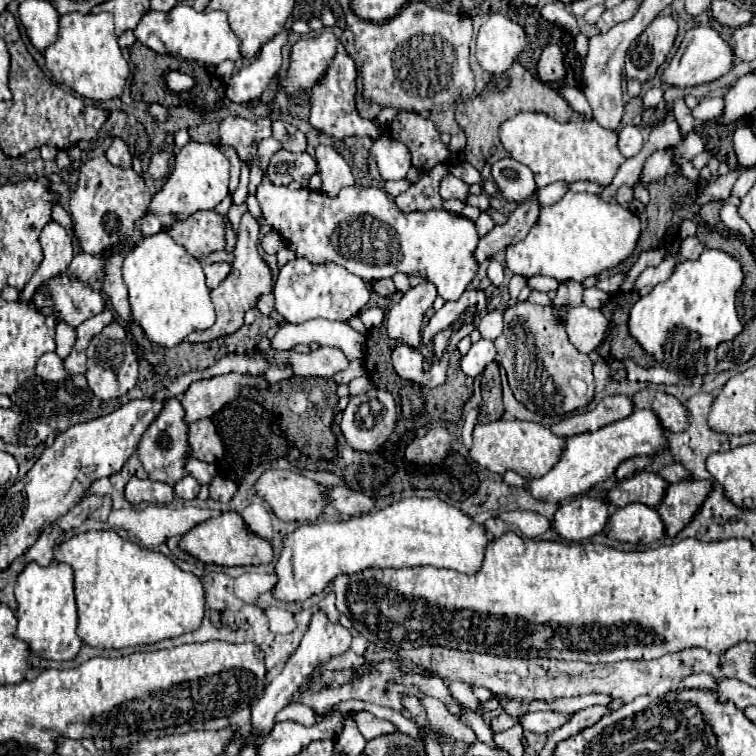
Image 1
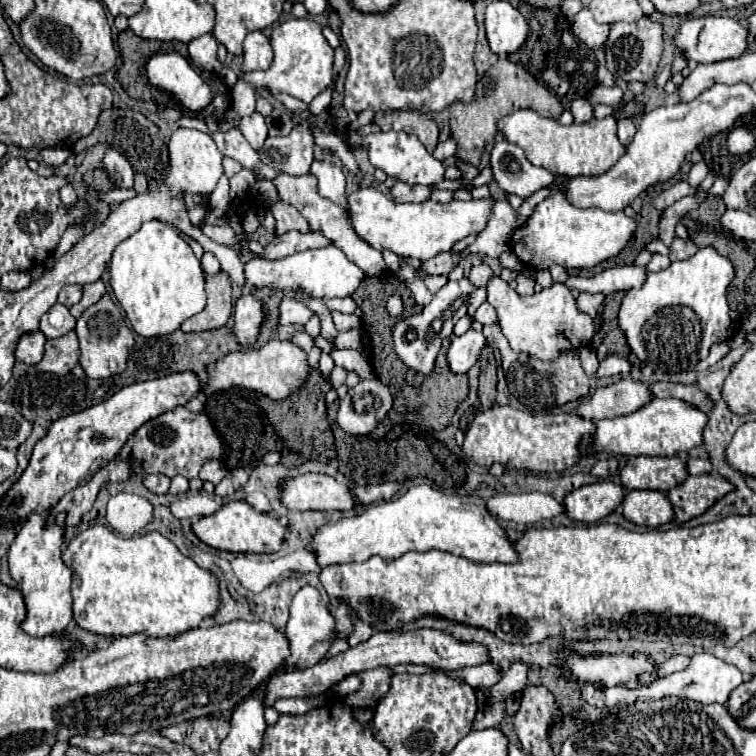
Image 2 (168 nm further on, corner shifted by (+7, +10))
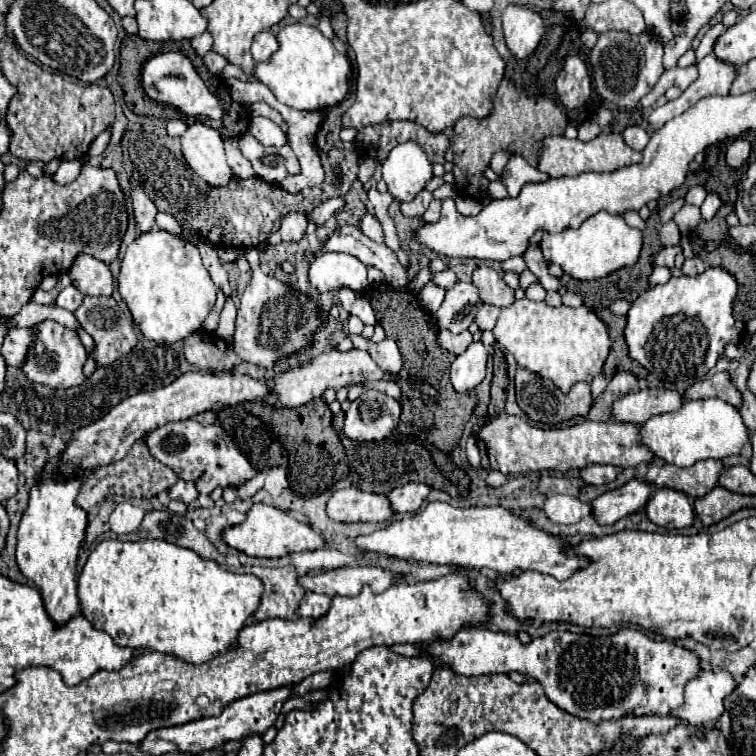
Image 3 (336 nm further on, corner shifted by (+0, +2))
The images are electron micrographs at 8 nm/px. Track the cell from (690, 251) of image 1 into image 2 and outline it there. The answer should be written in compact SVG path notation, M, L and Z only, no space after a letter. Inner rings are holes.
M675 239L669 249L671 249L669 253L671 261L683 261L693 257L693 253L697 253L697 245L691 239Z

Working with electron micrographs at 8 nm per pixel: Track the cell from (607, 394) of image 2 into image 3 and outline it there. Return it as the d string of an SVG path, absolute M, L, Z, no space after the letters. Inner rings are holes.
M640 389L612 403L612 419L620 423L642 425L654 415L676 411L682 405L678 391L670 389Z

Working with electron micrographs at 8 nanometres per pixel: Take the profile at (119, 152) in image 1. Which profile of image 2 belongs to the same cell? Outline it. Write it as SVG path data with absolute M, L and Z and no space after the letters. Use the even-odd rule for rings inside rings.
M109 149L105 153L103 163L105 163L105 171L111 177L111 181L115 183L115 187L119 187L119 189L131 189L133 187L135 171L123 155L119 155L115 149Z

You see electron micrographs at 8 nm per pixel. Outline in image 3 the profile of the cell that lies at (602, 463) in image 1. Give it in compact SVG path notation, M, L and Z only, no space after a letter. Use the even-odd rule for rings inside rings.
M720 399L684 401L678 411L656 415L640 425L638 431L640 443L648 447L654 457L660 457L676 467L692 467L704 459L724 459L728 455L736 455L748 441L738 409Z

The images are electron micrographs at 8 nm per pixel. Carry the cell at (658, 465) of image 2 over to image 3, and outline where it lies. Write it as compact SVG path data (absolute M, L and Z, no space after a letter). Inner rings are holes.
M654 457L648 463L648 473L644 481L658 489L668 487L696 499L696 497L704 497L714 489L714 485L718 483L720 469L722 469L722 461L714 461L714 459L698 461L692 467L680 469Z

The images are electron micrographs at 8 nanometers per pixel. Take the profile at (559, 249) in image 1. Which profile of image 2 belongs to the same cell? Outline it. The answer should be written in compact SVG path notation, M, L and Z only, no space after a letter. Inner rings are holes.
M555 193L541 201L529 223L513 233L511 247L515 255L533 269L547 269L551 263L559 263L565 269L591 269L597 263L615 257L635 233L635 219L623 211L607 213L601 209L577 209L563 193Z

